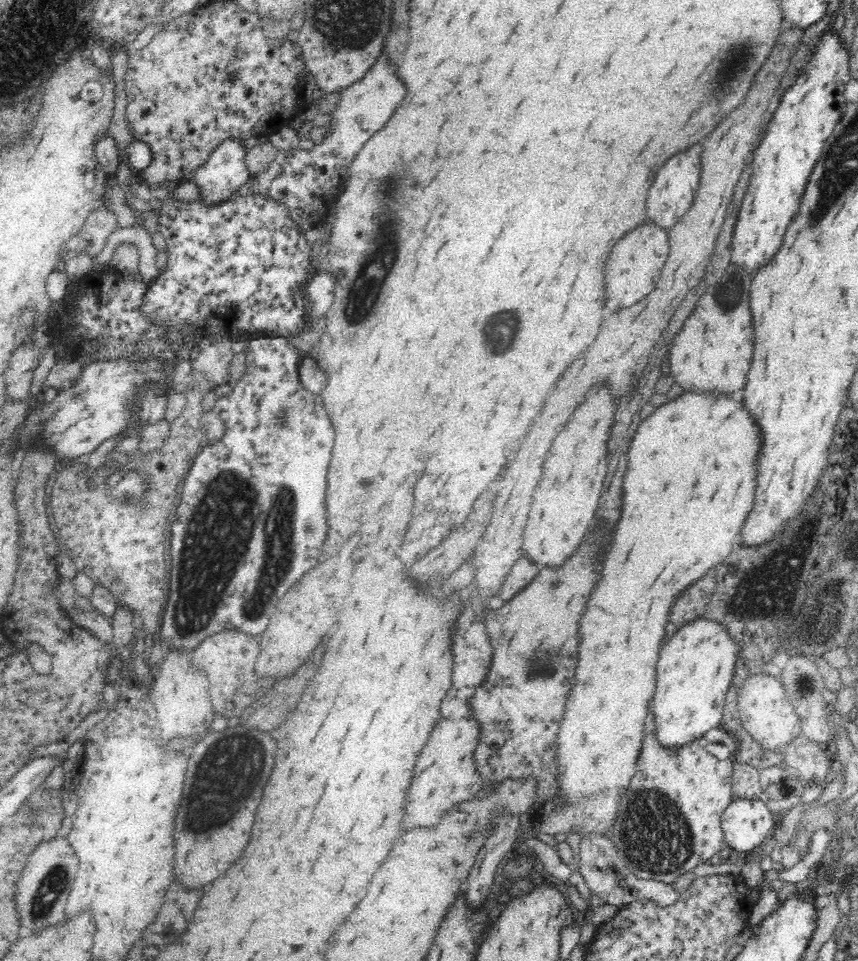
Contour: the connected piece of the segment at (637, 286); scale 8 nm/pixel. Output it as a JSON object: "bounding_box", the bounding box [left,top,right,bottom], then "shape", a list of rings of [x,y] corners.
{"bounding_box":[604,224,669,314],"shape":[[[644,224],[614,246],[604,266],[604,307],[609,314],[633,307],[660,283],[661,270],[669,253],[667,231],[654,224]]]}

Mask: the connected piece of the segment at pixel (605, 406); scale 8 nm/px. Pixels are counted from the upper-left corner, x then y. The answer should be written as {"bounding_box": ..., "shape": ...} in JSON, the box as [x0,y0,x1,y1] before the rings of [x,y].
{"bounding_box":[523,385,616,570],"shape":[[[606,385],[594,387],[553,440],[554,446],[544,462],[544,474],[528,505],[527,522],[523,528],[524,556],[539,570],[563,567],[598,520],[604,486],[611,472],[606,444],[616,409],[612,400]]]}

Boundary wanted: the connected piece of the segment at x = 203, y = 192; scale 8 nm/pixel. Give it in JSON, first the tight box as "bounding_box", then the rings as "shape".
{"bounding_box":[187,139,250,207],"shape":[[[228,139],[221,142],[208,160],[201,164],[188,176],[187,180],[196,183],[200,188],[200,197],[198,202],[206,207],[215,207],[231,201],[234,197],[240,197],[250,180],[250,172],[244,163],[245,142],[239,142],[236,139]]]}

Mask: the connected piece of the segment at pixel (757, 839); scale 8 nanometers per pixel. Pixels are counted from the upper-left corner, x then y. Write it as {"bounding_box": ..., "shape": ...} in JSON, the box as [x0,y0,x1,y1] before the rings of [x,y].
{"bounding_box":[722,798,774,852],"shape":[[[735,798],[722,815],[722,828],[725,832],[725,840],[728,848],[733,851],[749,852],[757,851],[762,840],[771,832],[774,824],[773,812],[768,808],[764,800],[752,798]]]}

